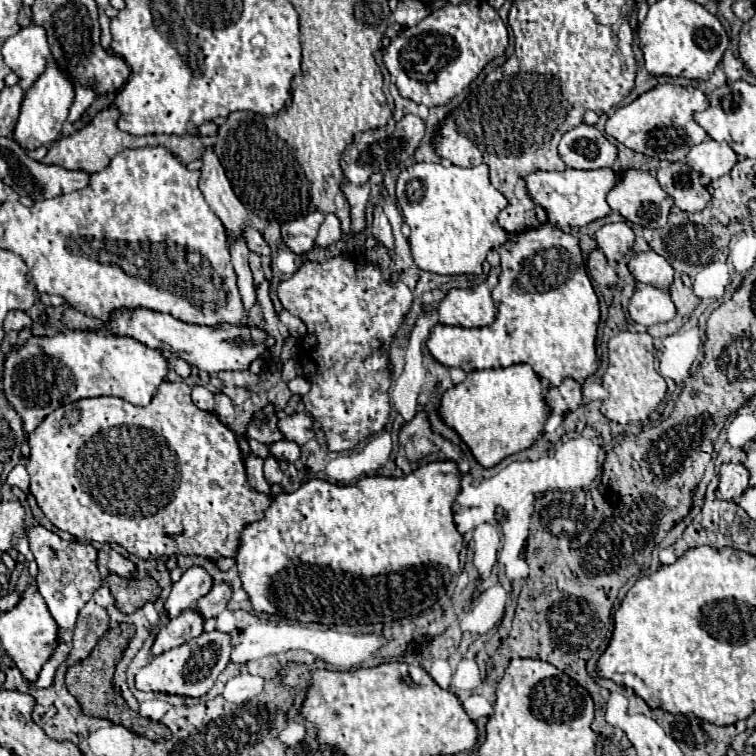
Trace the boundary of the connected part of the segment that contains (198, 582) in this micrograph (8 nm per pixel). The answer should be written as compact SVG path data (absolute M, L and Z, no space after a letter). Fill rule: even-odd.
M192 567L184 571L178 583L172 585L172 591L164 603L164 613L168 619L178 617L182 611L194 609L196 601L212 589L212 579L202 567Z

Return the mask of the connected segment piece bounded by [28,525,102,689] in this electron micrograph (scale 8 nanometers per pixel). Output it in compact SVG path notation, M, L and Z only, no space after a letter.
M30 527L28 529L30 549L34 553L34 559L38 563L38 591L44 597L54 621L58 623L58 645L52 655L52 659L42 667L40 677L36 683L28 683L32 689L50 687L54 673L58 665L68 657L72 649L72 637L76 627L76 617L80 607L86 605L86 601L92 597L92 593L102 585L98 567L96 567L96 549L92 545L80 545L78 541L62 541L56 533L44 529L44 527Z

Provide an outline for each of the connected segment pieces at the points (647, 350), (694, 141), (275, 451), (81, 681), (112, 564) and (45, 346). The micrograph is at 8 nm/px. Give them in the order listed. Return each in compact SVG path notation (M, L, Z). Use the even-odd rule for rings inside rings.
M620 331L608 341L610 365L602 377L602 385L608 391L608 399L602 401L600 413L614 423L644 421L664 399L666 383L654 369L654 345L648 333Z
M658 85L652 91L640 95L626 107L614 111L606 123L606 133L628 149L660 161L684 161L688 151L706 139L706 131L694 123L692 113L708 107L708 97L696 87Z
M278 441L274 445L270 445L270 455L278 461L288 461L288 463L294 463L298 457L300 457L300 447L292 441Z
M120 623L114 629L108 629L102 639L98 641L98 645L94 647L94 651L90 653L88 659L72 665L66 673L66 687L68 691L76 697L76 701L82 707L82 713L90 715L90 717L102 717L108 719L116 725L124 725L126 729L134 731L140 737L146 737L150 741L162 742L170 739L170 729L162 723L152 723L150 719L144 719L138 713L128 709L126 701L114 691L112 685L112 675L114 675L114 665L118 663L118 659L122 657L128 641L134 635L134 627L130 623Z
M108 551L106 553L108 561L106 561L106 567L108 571L116 573L116 575L122 575L122 577L134 577L136 575L136 569L134 569L134 563L130 563L128 559L124 559L122 555L118 555L116 551Z
M66 331L54 337L32 337L22 347L22 351L12 351L6 357L4 379L2 379L8 401L14 405L14 409L20 413L24 421L25 438L20 447L22 455L28 458L30 454L28 433L32 433L48 413L64 405L66 395L70 401L110 395L110 397L120 397L132 405L142 407L152 401L158 385L166 379L166 375L168 375L168 359L158 349L146 347L140 341L134 341L132 337L114 337L114 335L96 333L96 331L80 331L80 333Z

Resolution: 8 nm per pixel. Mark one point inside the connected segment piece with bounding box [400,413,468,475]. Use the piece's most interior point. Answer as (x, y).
(419, 445)

